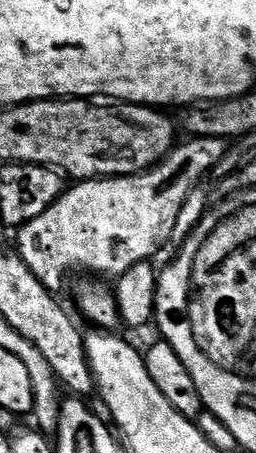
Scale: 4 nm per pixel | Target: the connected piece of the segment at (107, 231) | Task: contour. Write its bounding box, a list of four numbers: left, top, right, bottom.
[17,137,229,292]

